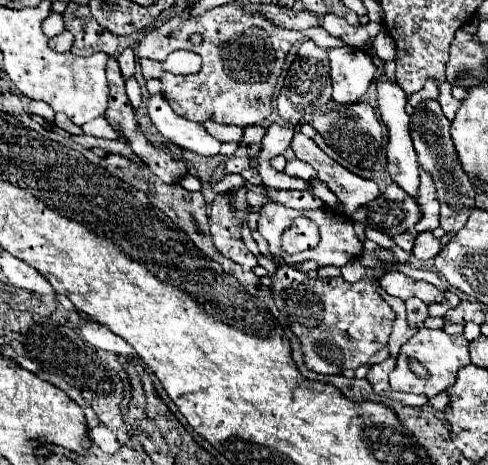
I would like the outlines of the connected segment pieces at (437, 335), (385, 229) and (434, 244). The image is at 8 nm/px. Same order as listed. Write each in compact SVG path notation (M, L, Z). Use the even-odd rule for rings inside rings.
M421 327L399 351L397 365L389 373L391 389L405 391L405 393L417 393L425 397L433 397L451 383L455 383L457 369L463 365L469 365L469 341L463 335L449 335L445 331L433 331L427 327Z
M391 183L379 197L367 205L367 227L395 237L407 229L407 215L419 213L417 201L407 195L399 185Z
M425 231L425 233L419 233L415 237L415 247L413 247L413 255L421 261L429 261L433 259L437 253L441 251L441 241L431 233L431 231Z

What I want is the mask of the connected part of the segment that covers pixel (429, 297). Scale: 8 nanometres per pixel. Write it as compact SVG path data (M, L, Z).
M387 273L383 275L383 279L379 281L381 287L393 295L393 297L399 297L399 299L409 299L409 297L419 297L421 301L425 303L431 303L431 301L443 301L443 293L425 283L425 281L417 281L417 279L411 279L403 273Z

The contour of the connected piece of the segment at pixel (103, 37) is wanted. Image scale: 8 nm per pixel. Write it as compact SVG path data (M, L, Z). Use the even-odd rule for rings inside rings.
M69 1L63 13L63 21L65 21L65 29L75 37L73 47L71 47L75 55L87 57L97 51L103 51L109 55L119 53L117 37L95 21L89 5L79 5L79 3Z

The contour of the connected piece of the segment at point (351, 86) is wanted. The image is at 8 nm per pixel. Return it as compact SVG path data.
M339 47L329 51L333 99L343 105L357 103L369 89L377 75L373 59L353 47Z

